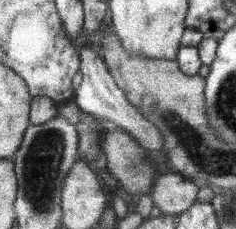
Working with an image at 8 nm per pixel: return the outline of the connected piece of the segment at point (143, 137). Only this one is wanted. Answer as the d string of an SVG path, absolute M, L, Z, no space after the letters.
M87 44L79 46L78 58L82 77L79 87L74 90L74 96L71 99L78 109L98 119L113 123L121 130L125 130L144 150L149 149L149 151L151 151L151 149L155 149L155 151L161 151L163 140L159 133L157 133L156 127L150 121L147 121L137 109L125 99L122 89L117 87L110 73L106 70L102 59L100 59Z

